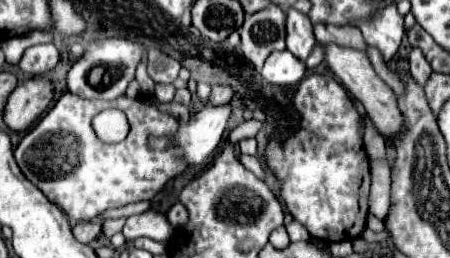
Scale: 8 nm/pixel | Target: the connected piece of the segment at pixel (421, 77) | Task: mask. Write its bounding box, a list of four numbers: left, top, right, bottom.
[410,48,432,88]

